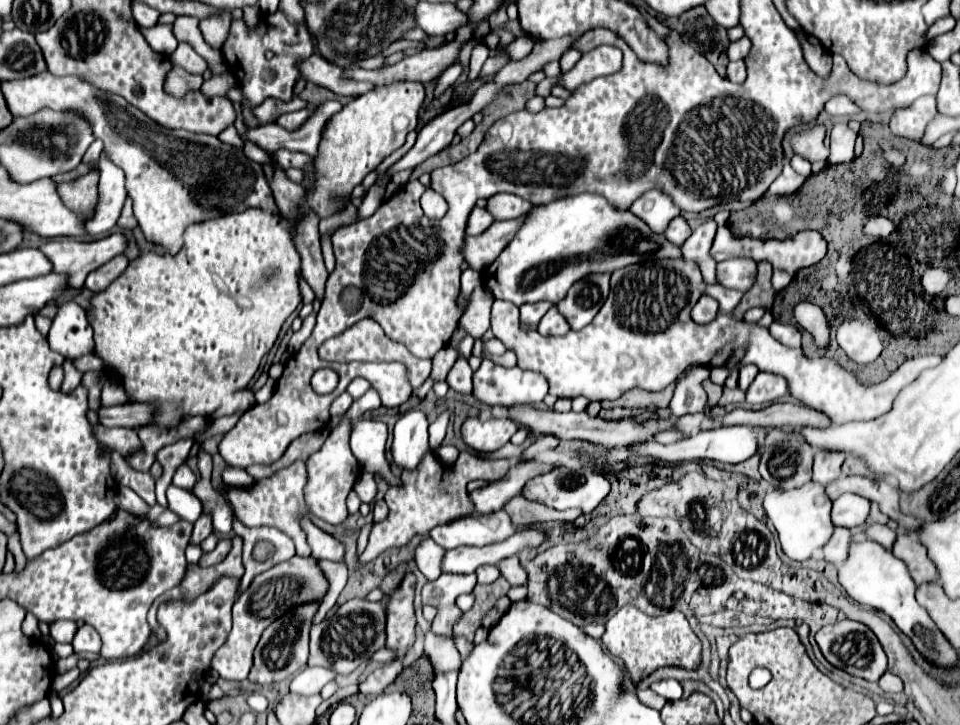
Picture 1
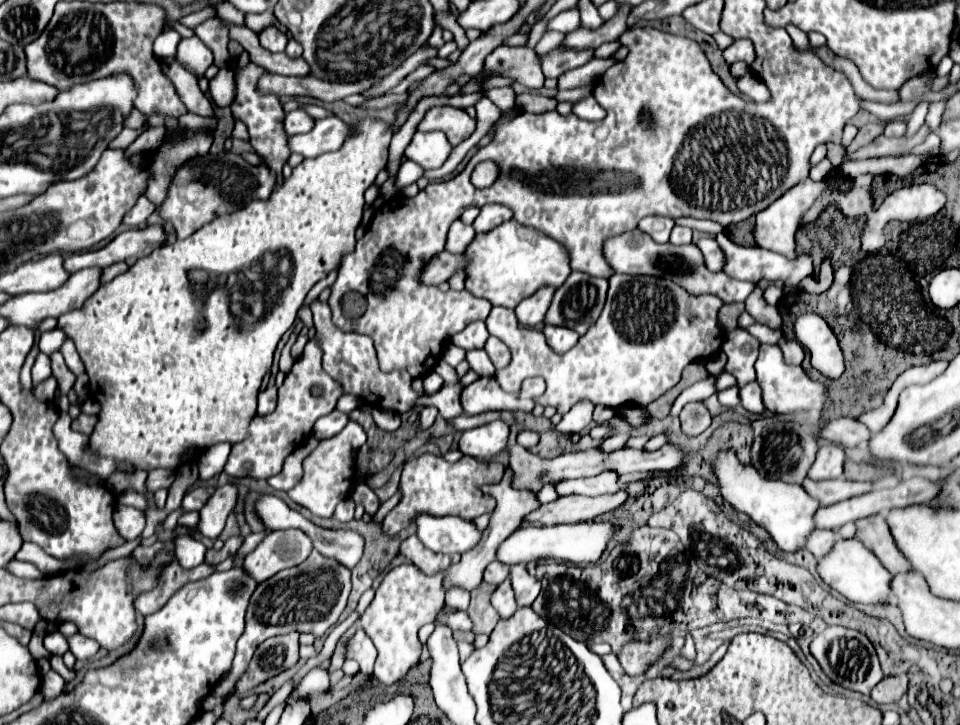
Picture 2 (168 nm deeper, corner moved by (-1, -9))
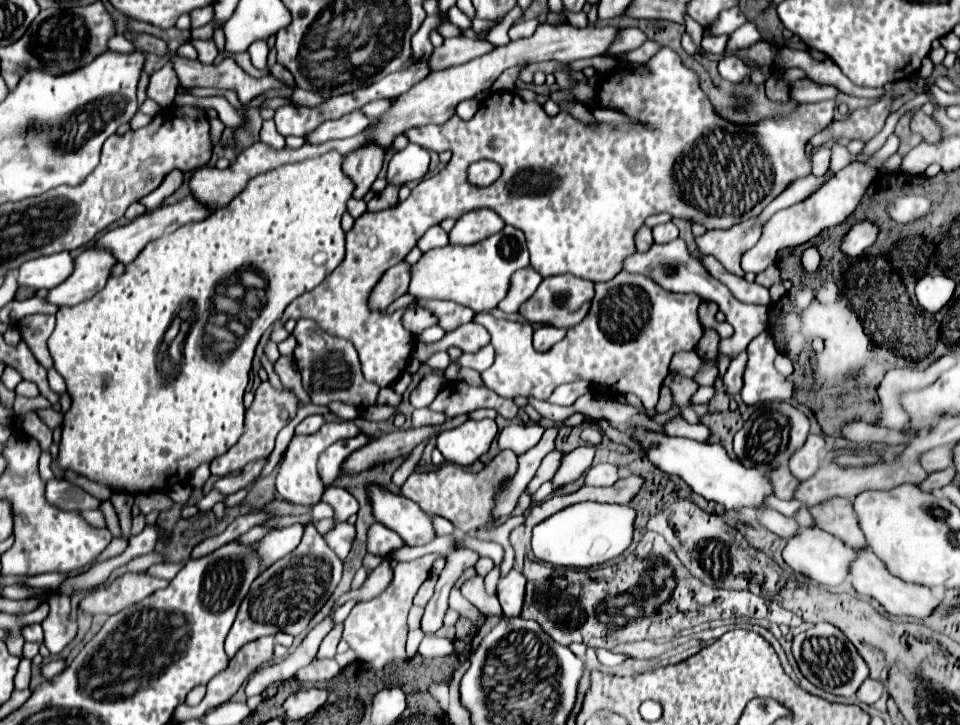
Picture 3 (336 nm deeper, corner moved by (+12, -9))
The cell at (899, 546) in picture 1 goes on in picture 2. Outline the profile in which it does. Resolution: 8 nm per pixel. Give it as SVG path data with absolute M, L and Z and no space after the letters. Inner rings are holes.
M882 514L862 518L856 522L856 526L858 526L856 538L862 544L866 544L866 548L870 548L892 574L902 574L902 572L914 570L912 564L908 564L906 556L902 556L900 548L896 548L896 542L892 540L890 528Z

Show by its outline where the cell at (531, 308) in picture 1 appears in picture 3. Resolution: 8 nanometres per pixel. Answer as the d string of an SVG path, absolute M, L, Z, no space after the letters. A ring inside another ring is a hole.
M531 266L521 268L521 270L515 272L515 276L511 278L511 288L507 290L505 300L499 302L499 308L501 308L503 312L507 312L507 314L517 312L519 306L521 306L527 298L531 298L531 294L537 290L537 286L541 284L541 280L543 280L543 278L541 278Z

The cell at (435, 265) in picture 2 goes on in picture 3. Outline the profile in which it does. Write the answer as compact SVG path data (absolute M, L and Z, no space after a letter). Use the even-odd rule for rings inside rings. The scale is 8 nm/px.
M399 262L393 268L389 268L379 284L373 288L371 292L371 310L385 310L393 300L397 300L399 296L403 296L407 292L407 284L409 284L409 264Z

